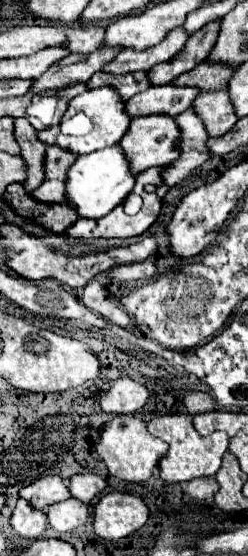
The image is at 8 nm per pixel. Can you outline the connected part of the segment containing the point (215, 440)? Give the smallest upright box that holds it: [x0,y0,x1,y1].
[148,414,230,482]

